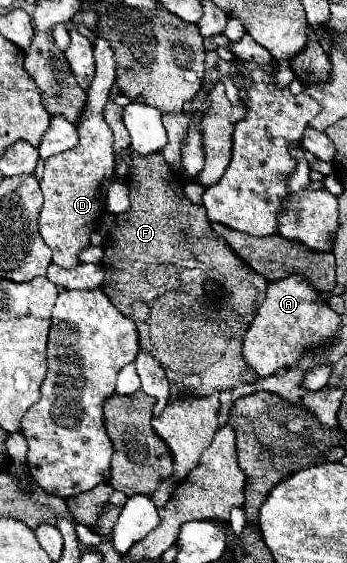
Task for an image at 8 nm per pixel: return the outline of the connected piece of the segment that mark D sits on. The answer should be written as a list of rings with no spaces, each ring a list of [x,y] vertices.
[[[96,36],[94,58],[96,76],[86,92],[86,106],[76,124],[80,142],[68,152],[50,156],[46,160],[44,176],[40,180],[40,188],[44,192],[44,204],[40,212],[40,234],[54,252],[52,262],[64,270],[72,270],[80,264],[78,254],[90,246],[92,232],[96,232],[102,224],[102,216],[106,212],[106,190],[108,184],[116,178],[116,156],[112,150],[114,136],[104,120],[104,104],[116,80],[116,62],[110,44],[100,36]]]

